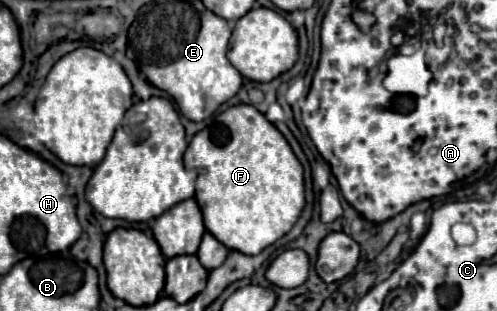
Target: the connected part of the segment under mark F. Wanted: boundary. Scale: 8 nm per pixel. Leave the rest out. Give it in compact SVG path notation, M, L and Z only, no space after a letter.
M252 104L230 106L228 110L220 112L204 130L200 130L188 144L184 166L194 168L198 174L194 198L202 210L206 230L230 250L258 254L264 250L264 246L270 246L282 238L294 226L304 208L302 164L278 128L270 124Z

